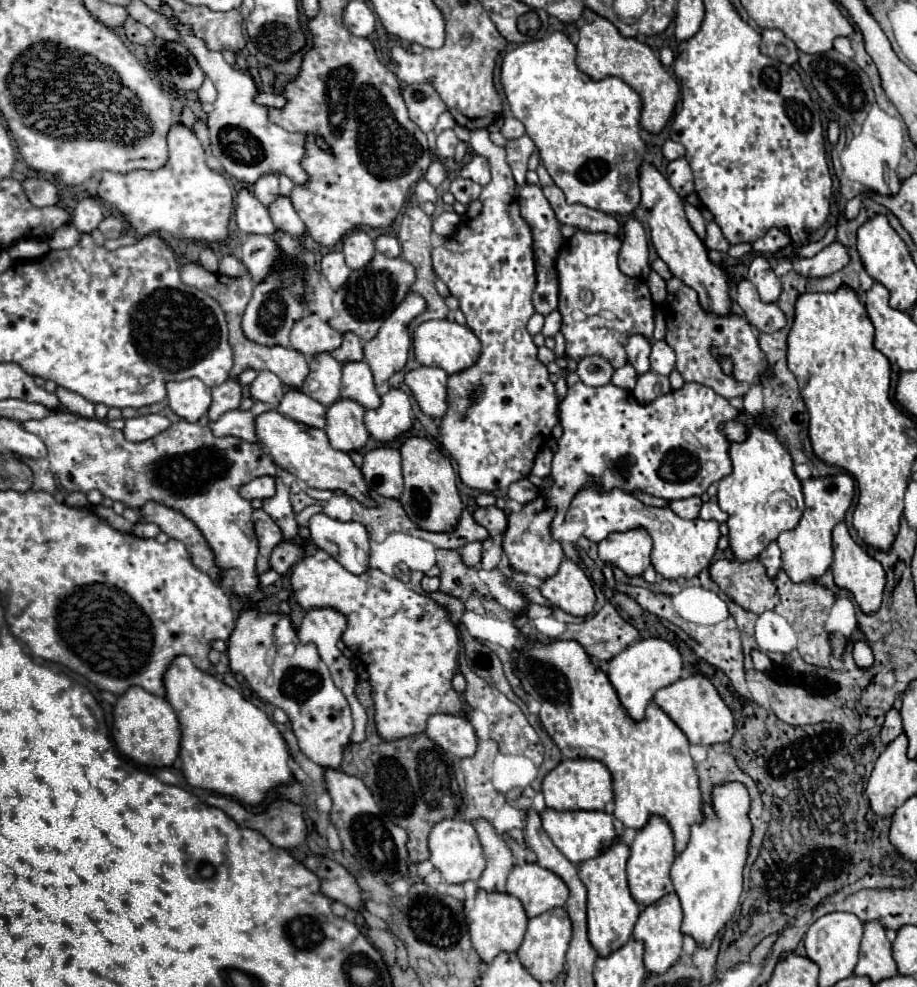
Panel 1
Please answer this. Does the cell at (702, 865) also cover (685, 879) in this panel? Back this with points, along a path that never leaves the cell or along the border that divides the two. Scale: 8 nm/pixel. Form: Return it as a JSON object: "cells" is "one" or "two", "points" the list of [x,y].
{"cells":"one","points":[[686,870],[681,877]]}

